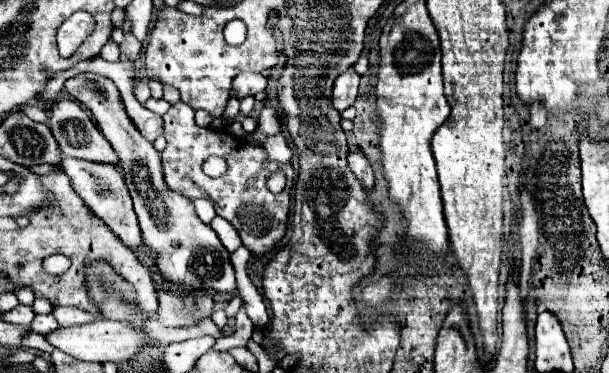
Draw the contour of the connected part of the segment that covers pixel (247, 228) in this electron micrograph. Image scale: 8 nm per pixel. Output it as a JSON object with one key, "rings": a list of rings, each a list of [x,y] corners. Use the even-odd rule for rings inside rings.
{"rings":[[[178,102],[164,114],[164,138],[166,148],[160,154],[164,166],[164,178],[170,190],[184,194],[190,200],[206,198],[216,204],[218,216],[232,222],[242,238],[242,246],[246,246],[252,254],[264,256],[272,252],[272,248],[284,238],[288,214],[290,214],[290,188],[294,184],[294,170],[290,164],[278,164],[268,160],[266,150],[260,144],[246,142],[244,138],[234,136],[234,152],[232,152],[232,134],[226,130],[200,128],[194,122],[194,110]],[[210,156],[220,156],[226,160],[228,170],[220,178],[210,178],[202,172],[202,164]],[[274,170],[284,170],[288,176],[288,184],[280,194],[272,194],[266,188],[266,180]]]}

